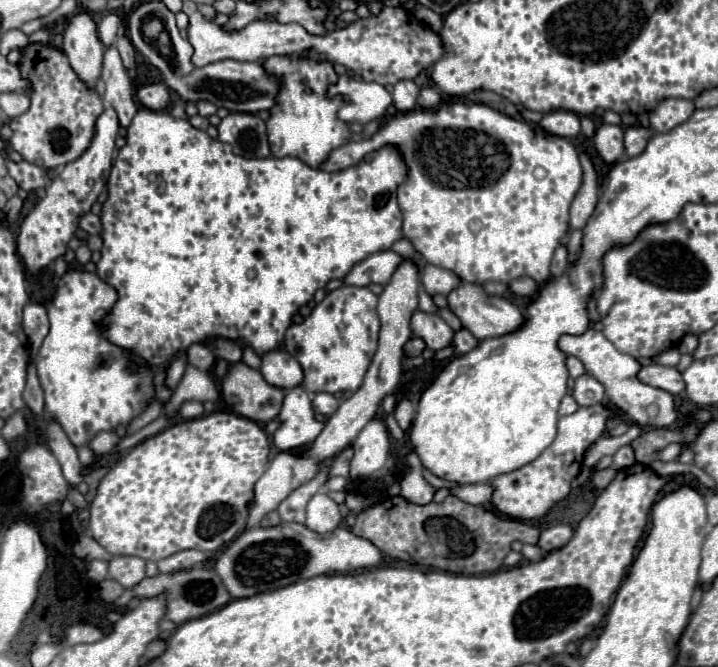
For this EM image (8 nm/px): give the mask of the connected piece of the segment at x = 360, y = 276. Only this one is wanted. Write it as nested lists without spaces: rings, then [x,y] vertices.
[[[393,250],[375,252],[357,262],[349,274],[343,278],[345,286],[369,286],[369,284],[387,284],[395,268],[403,262],[403,256],[395,254]]]

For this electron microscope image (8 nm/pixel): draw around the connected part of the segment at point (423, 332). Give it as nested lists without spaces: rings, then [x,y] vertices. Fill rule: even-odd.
[[[417,310],[411,318],[411,328],[415,336],[421,336],[427,342],[427,348],[441,350],[451,344],[455,330],[439,314],[427,314]]]

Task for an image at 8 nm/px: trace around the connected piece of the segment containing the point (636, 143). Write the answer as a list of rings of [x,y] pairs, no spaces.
[[[629,126],[625,130],[625,150],[627,156],[637,156],[645,150],[647,142],[655,136],[655,130],[643,128],[643,126]]]

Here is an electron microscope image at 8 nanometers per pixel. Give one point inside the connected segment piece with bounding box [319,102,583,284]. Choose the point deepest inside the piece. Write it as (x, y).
(472, 203)

